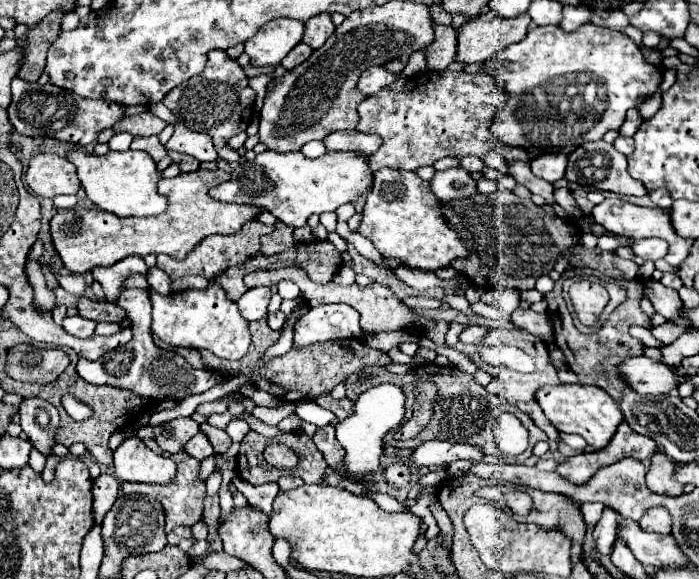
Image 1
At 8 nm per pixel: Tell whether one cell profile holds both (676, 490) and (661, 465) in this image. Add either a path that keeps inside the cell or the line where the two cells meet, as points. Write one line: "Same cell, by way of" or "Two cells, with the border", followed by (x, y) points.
Same cell, by way of (665, 479)

